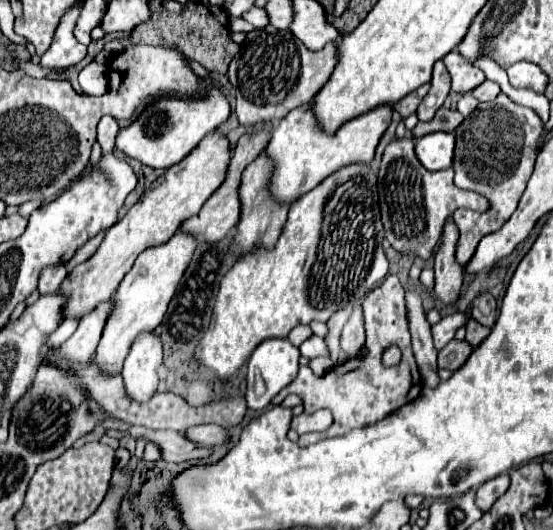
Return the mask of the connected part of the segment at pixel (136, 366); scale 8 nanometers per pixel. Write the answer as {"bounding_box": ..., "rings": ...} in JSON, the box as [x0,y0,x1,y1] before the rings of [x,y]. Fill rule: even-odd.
{"bounding_box":[123,333,161,403],"rings":[[[141,333],[133,341],[123,365],[127,393],[143,403],[157,389],[157,367],[161,363],[161,339],[157,333]]]}

